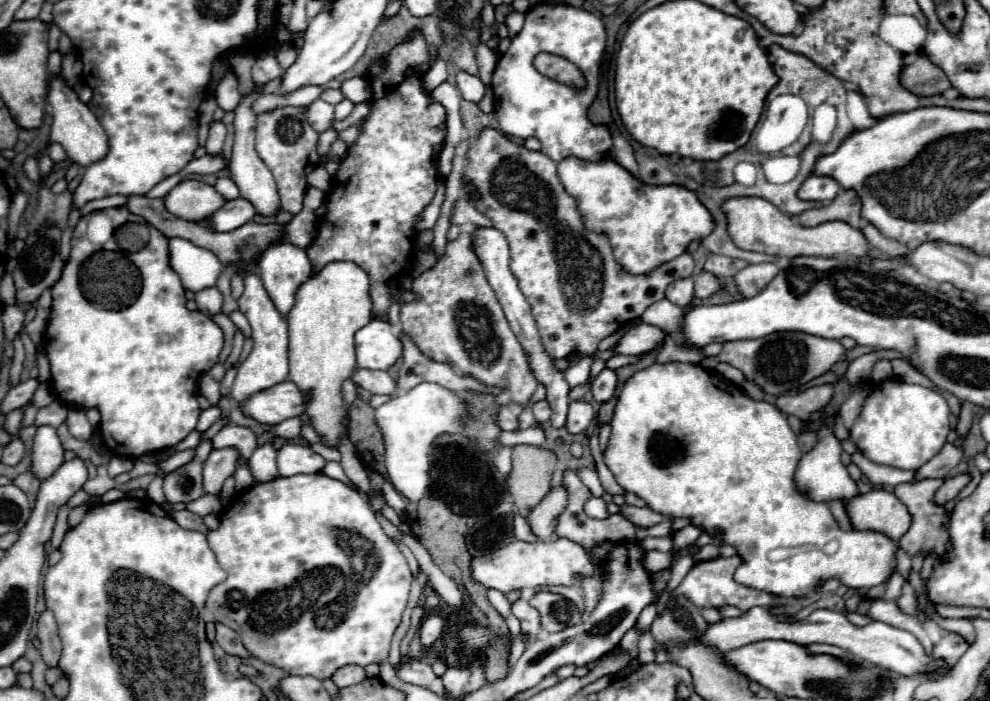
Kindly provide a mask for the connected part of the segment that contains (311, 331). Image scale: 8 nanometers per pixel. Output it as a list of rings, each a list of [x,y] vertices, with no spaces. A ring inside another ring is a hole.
[[[331,262],[317,276],[311,276],[301,290],[297,292],[295,306],[287,314],[289,322],[289,380],[297,384],[303,392],[307,406],[305,414],[309,418],[311,428],[321,438],[321,444],[337,448],[339,440],[349,432],[347,406],[341,394],[341,384],[353,374],[357,368],[355,362],[355,342],[353,334],[371,320],[371,298],[369,298],[369,276],[353,262]]]

